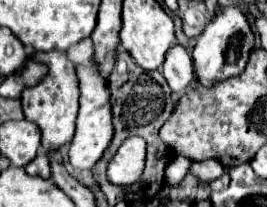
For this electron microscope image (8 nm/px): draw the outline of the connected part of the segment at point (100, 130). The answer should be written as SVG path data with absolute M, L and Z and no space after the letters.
M90 61L88 65L78 65L76 67L78 83L80 83L80 111L78 111L78 121L76 121L76 135L70 143L70 163L76 169L92 169L96 161L104 155L108 149L112 135L114 135L114 125L112 125L112 105L110 105L110 89L108 81L102 77L102 71L96 61Z

